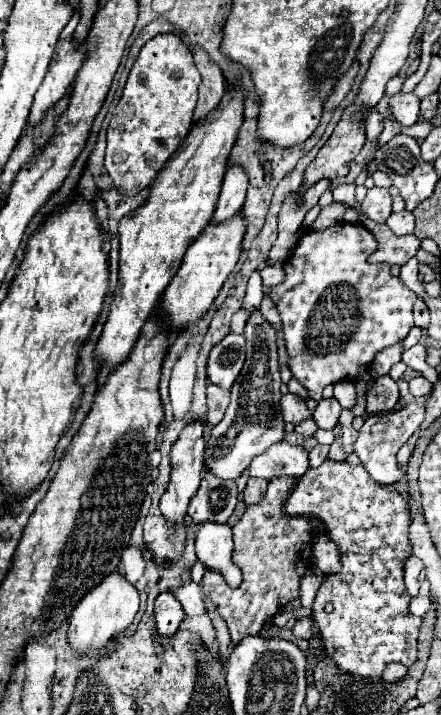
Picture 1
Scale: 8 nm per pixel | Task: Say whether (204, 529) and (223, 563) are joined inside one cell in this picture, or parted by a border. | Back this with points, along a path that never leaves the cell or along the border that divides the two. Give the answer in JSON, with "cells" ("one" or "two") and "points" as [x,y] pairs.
{"cells":"one","points":[[220,545]]}

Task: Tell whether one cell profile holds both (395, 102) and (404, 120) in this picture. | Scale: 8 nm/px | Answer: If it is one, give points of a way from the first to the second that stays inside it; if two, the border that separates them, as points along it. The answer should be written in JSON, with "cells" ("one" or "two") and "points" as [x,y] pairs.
{"cells":"one","points":[[398,111]]}

